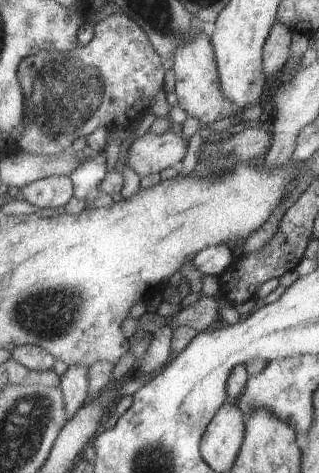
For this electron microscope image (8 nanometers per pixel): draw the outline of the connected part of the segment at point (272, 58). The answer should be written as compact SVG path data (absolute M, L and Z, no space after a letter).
M279 20L271 26L262 47L262 70L265 76L279 73L289 57L289 42L292 32Z

